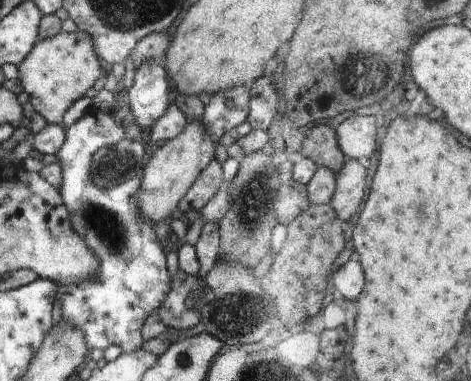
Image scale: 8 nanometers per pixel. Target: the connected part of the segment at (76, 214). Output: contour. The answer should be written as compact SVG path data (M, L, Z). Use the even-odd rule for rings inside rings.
M92 110L81 116L65 131L65 140L57 151L62 168L62 188L59 189L63 205L66 206L71 217L73 230L76 230L89 249L99 259L97 275L80 284L56 284L57 295L55 299L62 301L62 320L69 325L76 326L83 331L90 352L94 348L108 349L110 345L118 345L123 352L133 352L142 347L143 337L141 329L144 320L156 311L166 299L171 288L171 277L167 268L167 249L156 239L154 224L141 216L137 195L141 179L133 176L128 181L111 188L99 188L91 182L89 167L92 156L101 147L116 143L124 138L125 127L115 122L111 114L101 110Z

